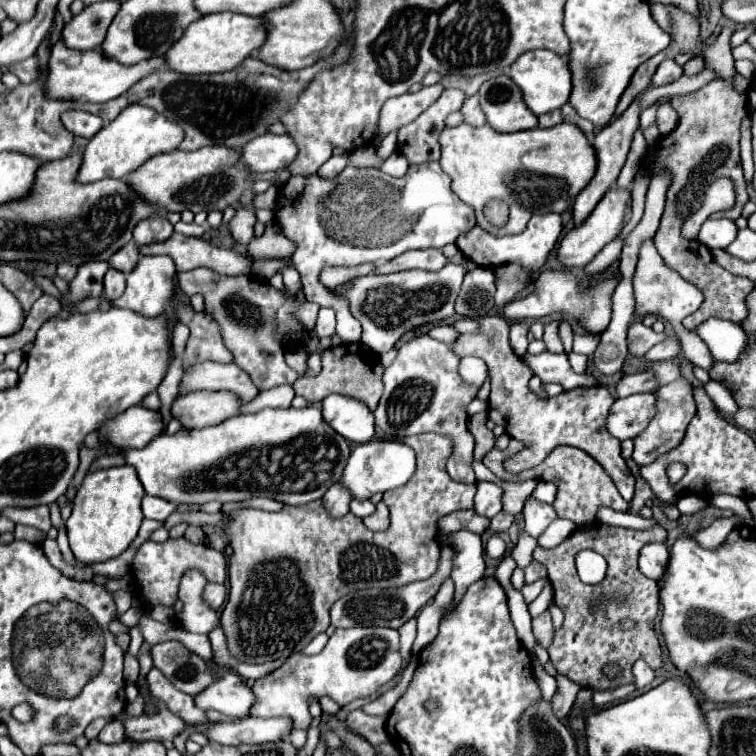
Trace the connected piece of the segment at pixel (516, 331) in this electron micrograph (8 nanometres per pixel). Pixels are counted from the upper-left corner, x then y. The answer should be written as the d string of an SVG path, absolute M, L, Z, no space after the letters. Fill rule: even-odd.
M513 322L513 324L511 324L511 334L509 334L509 338L511 338L511 348L513 348L517 354L525 356L527 344L529 344L529 340L527 340L527 324L525 324L525 322Z

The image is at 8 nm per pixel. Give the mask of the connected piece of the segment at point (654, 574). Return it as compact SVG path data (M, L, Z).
M647 544L641 548L641 554L639 554L639 570L647 578L659 582L659 578L665 572L667 560L669 560L669 552L665 544Z

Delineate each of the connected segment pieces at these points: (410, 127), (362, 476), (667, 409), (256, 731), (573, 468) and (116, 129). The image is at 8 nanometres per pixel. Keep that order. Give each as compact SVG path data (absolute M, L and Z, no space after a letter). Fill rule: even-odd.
M447 88L435 104L431 104L419 118L399 130L397 150L407 156L409 164L423 164L439 160L439 136L445 128L445 118L461 108L465 94Z
M369 440L359 444L343 470L339 484L351 494L351 498L367 500L377 492L387 492L393 488L403 486L415 472L415 452L399 442L383 442L383 440Z
M685 378L681 380L675 380L671 384L665 384L657 390L657 414L653 416L653 420L649 422L649 426L639 434L639 438L635 438L635 448L633 448L633 454L631 458L643 466L643 464L649 464L651 460L657 458L659 452L667 452L671 448L675 448L679 444L679 440L683 438L691 418L693 418L697 412L697 404L695 404L695 398L693 396L693 384Z
M243 718L237 722L205 722L203 736L225 746L263 744L281 740L291 732L291 718Z
M559 446L555 448L539 466L535 468L529 468L525 472L519 472L519 474L511 474L505 470L505 460L511 458L511 452L509 448L507 450L491 450L485 458L483 458L483 464L491 470L501 480L543 480L543 482L555 482L558 484L558 492L556 499L553 503L553 507L557 515L562 515L563 518L575 522L575 524L587 524L587 522L593 522L595 520L595 514L597 514L597 508L601 504L605 506L611 506L613 510L629 510L629 504L619 496L615 484L611 482L611 478L605 474L605 470L599 466L599 462L595 462L587 452L579 450L579 448L571 448L571 446Z
M139 104L129 106L127 110L123 110L123 114L119 114L113 122L103 126L89 140L89 144L83 150L81 156L83 162L75 180L79 184L91 184L103 178L125 178L129 172L139 168L151 156L175 150L181 140L183 140L183 128L179 124L163 118L161 114L157 114L147 106Z

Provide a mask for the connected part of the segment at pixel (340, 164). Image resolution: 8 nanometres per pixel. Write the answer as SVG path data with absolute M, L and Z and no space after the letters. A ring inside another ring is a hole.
M341 154L341 156L331 156L321 168L319 168L319 176L325 176L325 178L333 178L337 176L349 162L349 156L347 154Z

